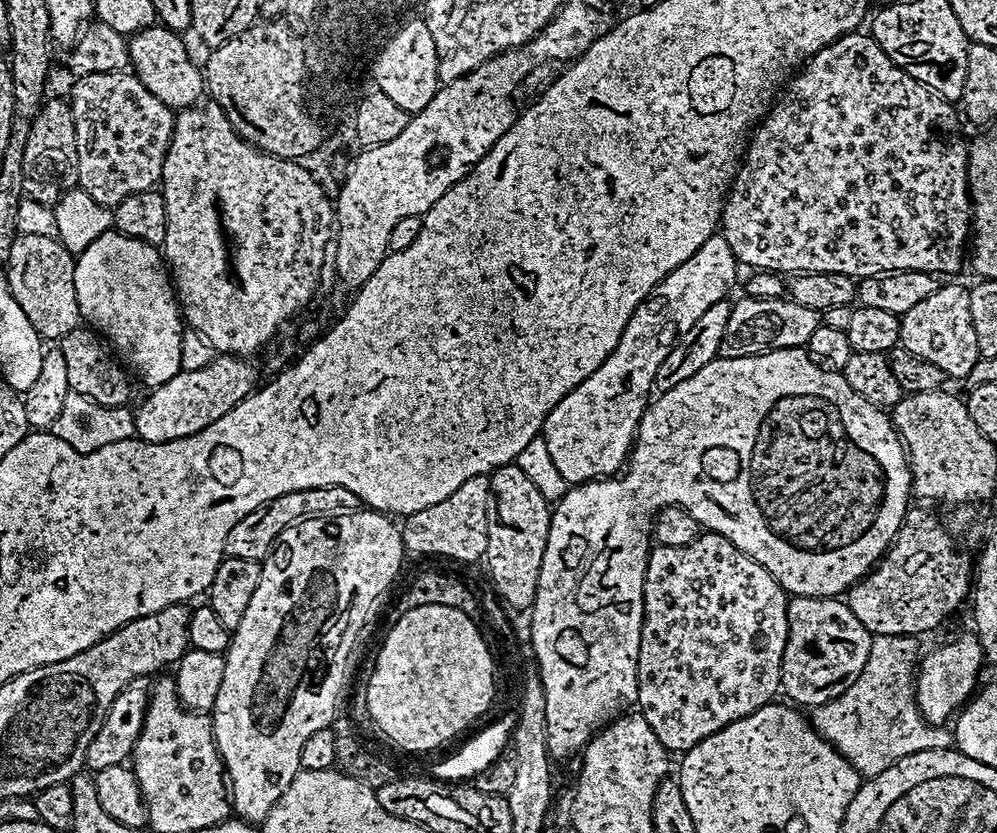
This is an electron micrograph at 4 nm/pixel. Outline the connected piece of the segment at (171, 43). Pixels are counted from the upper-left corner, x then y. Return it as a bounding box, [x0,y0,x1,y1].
[128,26,206,110]

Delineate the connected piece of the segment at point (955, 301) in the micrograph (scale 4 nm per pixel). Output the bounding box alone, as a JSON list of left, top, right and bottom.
[900,284,980,378]

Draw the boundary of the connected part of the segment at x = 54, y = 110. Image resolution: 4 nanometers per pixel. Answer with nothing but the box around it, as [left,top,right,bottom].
[24,99,78,206]

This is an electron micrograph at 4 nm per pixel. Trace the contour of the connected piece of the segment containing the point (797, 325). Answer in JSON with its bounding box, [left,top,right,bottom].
[719,294,822,358]

